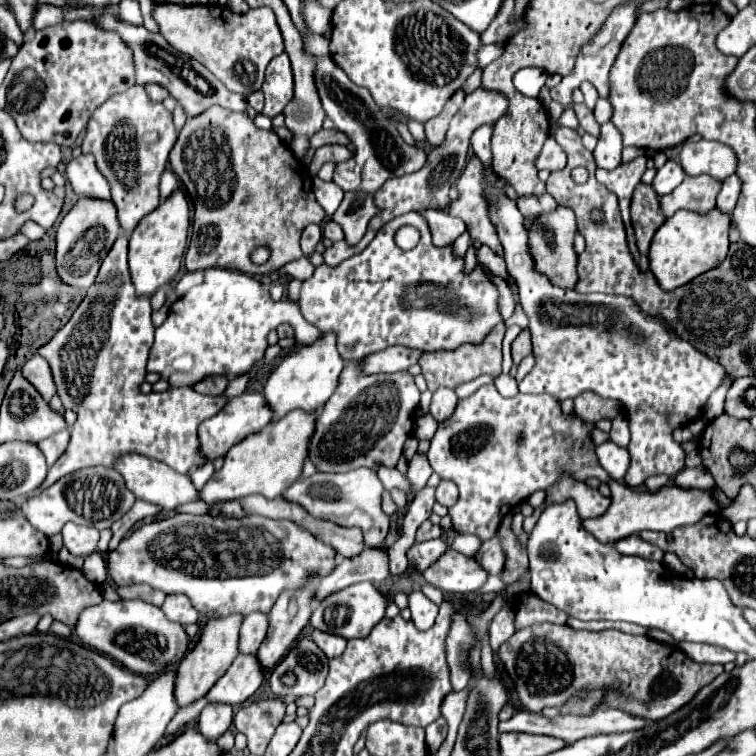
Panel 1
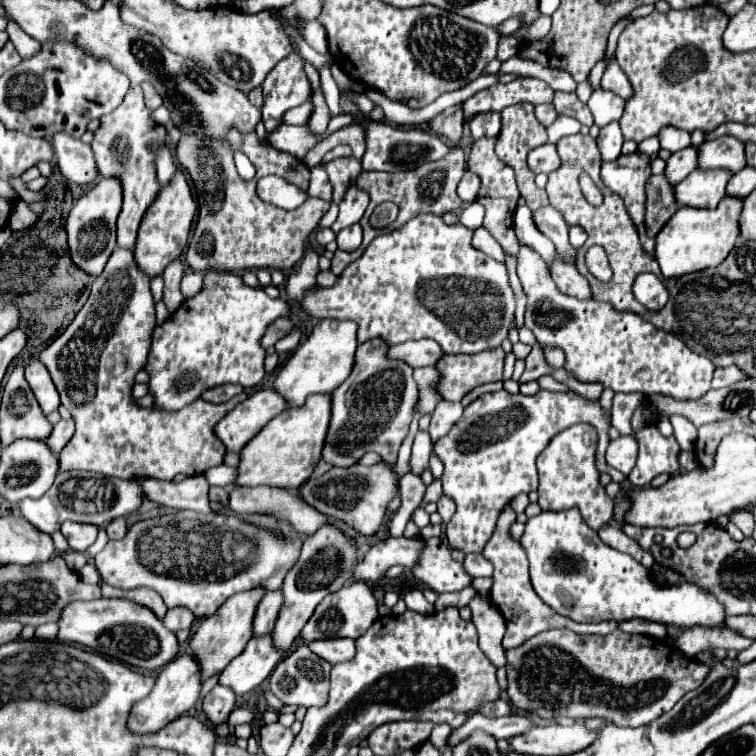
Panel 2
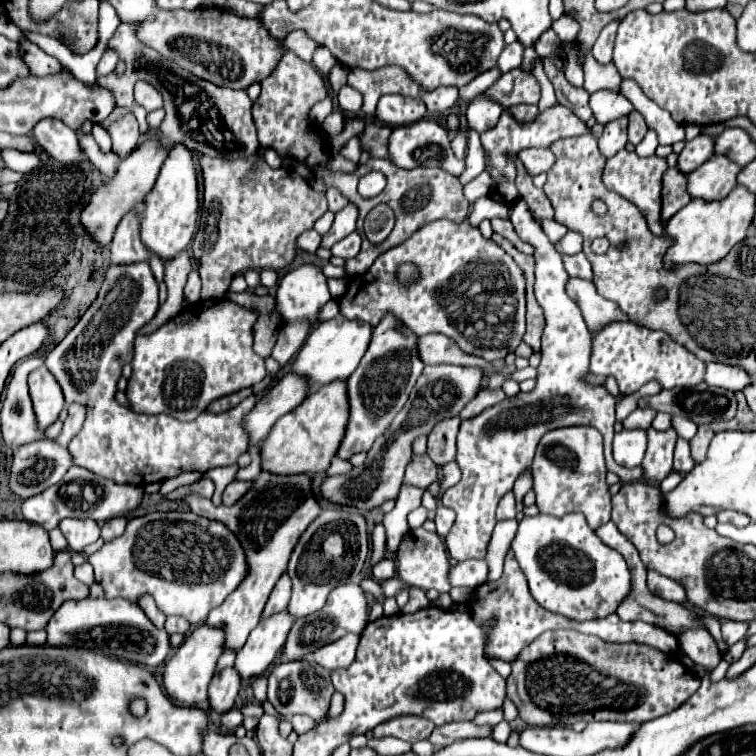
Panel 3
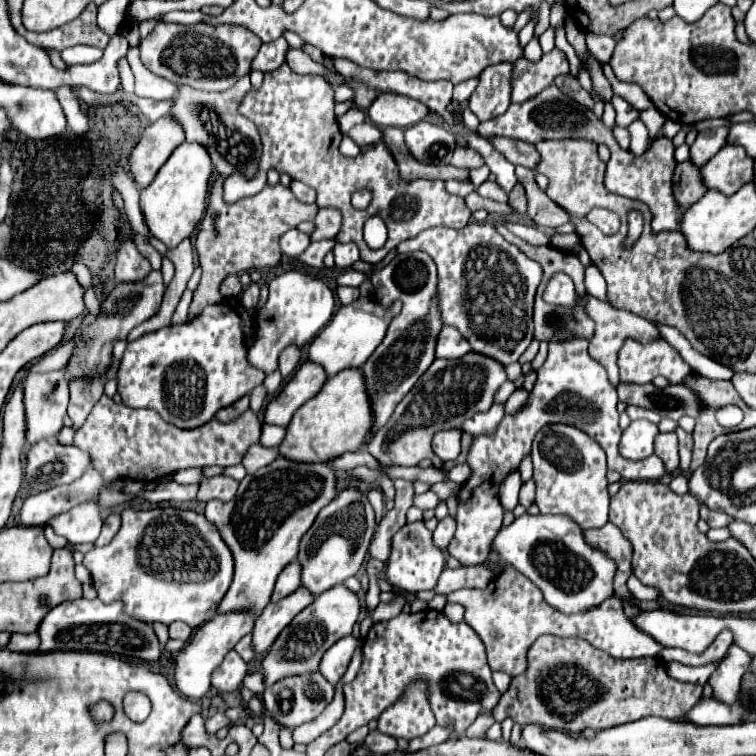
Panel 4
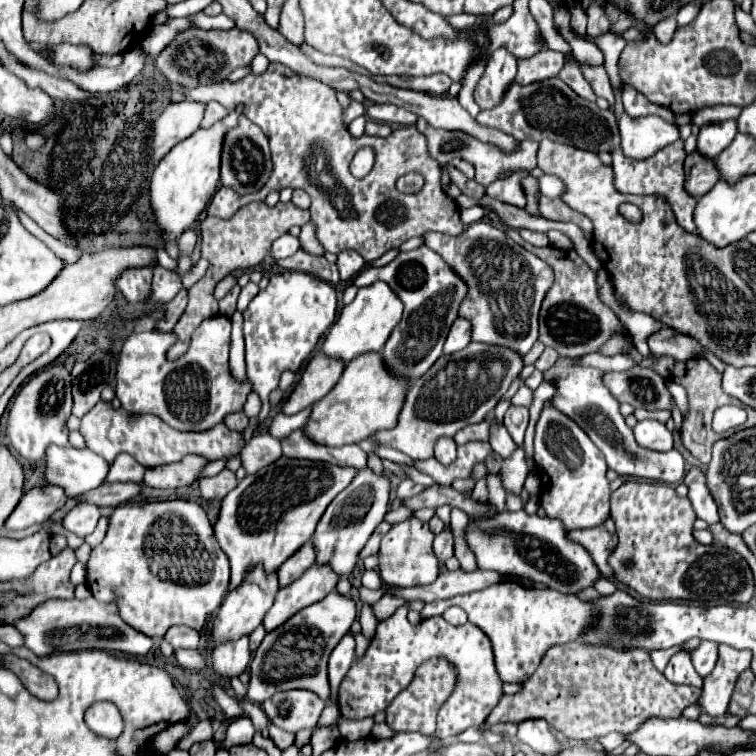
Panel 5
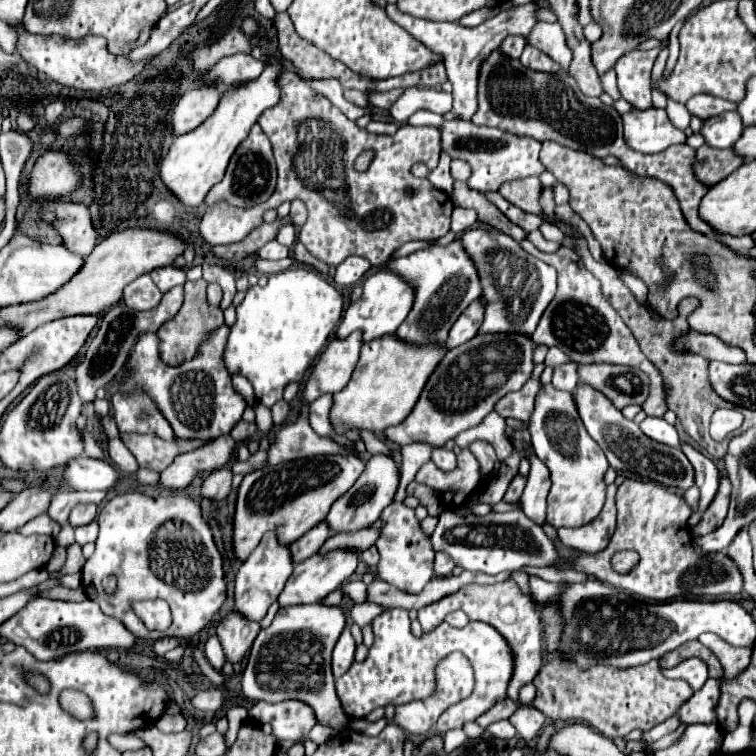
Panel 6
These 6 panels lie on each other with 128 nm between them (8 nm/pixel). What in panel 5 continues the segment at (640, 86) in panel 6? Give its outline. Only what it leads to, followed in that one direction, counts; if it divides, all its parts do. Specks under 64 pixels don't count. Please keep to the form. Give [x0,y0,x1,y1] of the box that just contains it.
[622,18,676,124]

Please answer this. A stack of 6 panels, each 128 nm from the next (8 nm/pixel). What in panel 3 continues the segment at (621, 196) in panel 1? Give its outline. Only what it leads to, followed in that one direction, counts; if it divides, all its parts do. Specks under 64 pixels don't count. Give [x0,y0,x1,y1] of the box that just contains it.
[602,150,668,236]

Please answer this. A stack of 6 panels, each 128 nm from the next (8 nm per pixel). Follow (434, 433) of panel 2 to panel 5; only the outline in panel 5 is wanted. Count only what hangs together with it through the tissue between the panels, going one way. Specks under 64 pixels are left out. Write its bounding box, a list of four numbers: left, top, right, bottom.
[434,438,456,464]

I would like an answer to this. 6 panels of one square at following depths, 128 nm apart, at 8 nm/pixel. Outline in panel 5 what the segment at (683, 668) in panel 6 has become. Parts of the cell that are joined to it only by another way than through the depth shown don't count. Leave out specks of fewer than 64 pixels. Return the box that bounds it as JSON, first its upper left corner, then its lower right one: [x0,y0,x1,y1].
[650,642,718,678]

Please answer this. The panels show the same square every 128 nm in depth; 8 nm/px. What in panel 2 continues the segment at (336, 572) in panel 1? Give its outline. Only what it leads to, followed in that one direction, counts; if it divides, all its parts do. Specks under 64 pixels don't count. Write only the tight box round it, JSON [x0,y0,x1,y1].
[354,538,420,580]

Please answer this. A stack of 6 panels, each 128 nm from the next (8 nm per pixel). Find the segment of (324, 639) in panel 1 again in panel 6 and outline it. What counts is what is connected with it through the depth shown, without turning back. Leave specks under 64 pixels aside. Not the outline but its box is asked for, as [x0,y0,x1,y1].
[332,626,356,676]

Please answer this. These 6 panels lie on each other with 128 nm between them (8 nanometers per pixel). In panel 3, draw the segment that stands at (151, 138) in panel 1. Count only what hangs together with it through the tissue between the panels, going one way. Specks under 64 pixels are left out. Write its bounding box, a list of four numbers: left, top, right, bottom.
[108,114,150,266]

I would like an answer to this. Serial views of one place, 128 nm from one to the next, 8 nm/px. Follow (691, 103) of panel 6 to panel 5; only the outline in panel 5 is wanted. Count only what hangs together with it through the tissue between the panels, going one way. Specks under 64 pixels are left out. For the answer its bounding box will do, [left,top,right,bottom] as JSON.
[692,104,740,126]

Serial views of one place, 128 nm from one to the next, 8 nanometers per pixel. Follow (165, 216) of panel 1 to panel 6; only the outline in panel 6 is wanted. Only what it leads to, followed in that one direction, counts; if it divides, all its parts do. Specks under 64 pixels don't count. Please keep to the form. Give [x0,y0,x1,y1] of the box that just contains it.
[160,56,284,206]

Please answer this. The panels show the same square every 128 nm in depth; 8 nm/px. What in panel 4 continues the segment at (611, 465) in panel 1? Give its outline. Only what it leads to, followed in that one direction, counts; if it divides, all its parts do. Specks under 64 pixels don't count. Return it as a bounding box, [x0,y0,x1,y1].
[620,420,660,460]

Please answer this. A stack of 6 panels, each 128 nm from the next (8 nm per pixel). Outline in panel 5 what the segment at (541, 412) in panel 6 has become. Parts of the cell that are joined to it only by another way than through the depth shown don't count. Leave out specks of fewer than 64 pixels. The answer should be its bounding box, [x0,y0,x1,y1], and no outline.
[534,400,610,530]

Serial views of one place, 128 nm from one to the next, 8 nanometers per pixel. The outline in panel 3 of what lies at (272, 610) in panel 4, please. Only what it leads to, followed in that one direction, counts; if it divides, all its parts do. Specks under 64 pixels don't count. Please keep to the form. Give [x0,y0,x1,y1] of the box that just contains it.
[234,608,294,678]

